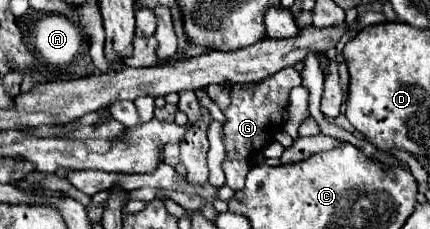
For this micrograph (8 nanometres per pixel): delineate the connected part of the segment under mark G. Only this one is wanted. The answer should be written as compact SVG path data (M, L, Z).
M286 68L286 70L280 70L278 74L262 80L254 92L246 92L240 86L236 86L232 90L232 104L228 106L228 110L224 110L226 124L222 126L222 138L226 144L224 172L226 172L226 184L232 190L244 188L244 178L250 172L248 158L254 152L262 150L270 142L270 136L282 128L282 124L284 124L282 112L288 104L288 94L298 84L302 84L300 74L294 68Z

